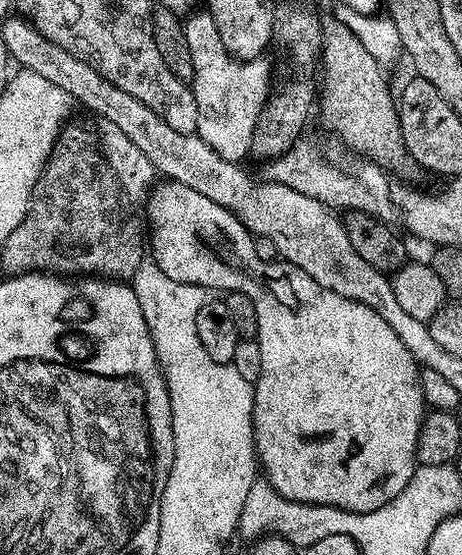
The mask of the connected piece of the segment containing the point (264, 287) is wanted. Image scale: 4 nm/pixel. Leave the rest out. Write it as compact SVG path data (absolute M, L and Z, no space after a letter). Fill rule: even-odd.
M172 181L158 182L147 200L148 207L149 219L153 222L151 259L152 262L159 265L159 269L163 269L163 273L167 273L167 277L175 277L175 281L193 283L196 287L206 289L212 289L216 285L217 279L221 283L225 283L229 279L229 285L227 285L229 291L242 291L247 293L247 297L251 297L251 301L255 301L255 313L259 317L259 329L255 336L255 342L259 345L263 365L261 366L261 376L257 378L253 393L253 436L257 442L257 458L264 478L268 479L269 483L283 497L300 503L338 507L344 511L354 511L356 515L379 509L391 502L399 493L403 493L403 489L411 481L413 472L419 466L417 442L427 408L421 388L419 364L413 360L411 353L407 353L407 345L403 345L403 341L399 341L395 329L391 329L391 325L387 325L387 321L383 321L383 317L379 317L379 313L375 313L375 309L367 309L367 305L363 305L359 301L350 301L350 299L339 297L339 293L335 293L331 289L323 289L323 285L319 285L319 281L306 277L303 269L284 261L275 263L259 261L259 257L253 255L255 253L254 236L245 228L245 224L239 222L226 207L211 201L211 197L203 197L203 193L195 193L195 189L191 189L187 185ZM217 255L237 255L233 259L233 267L237 271L233 271L229 275L228 265L217 263Z

